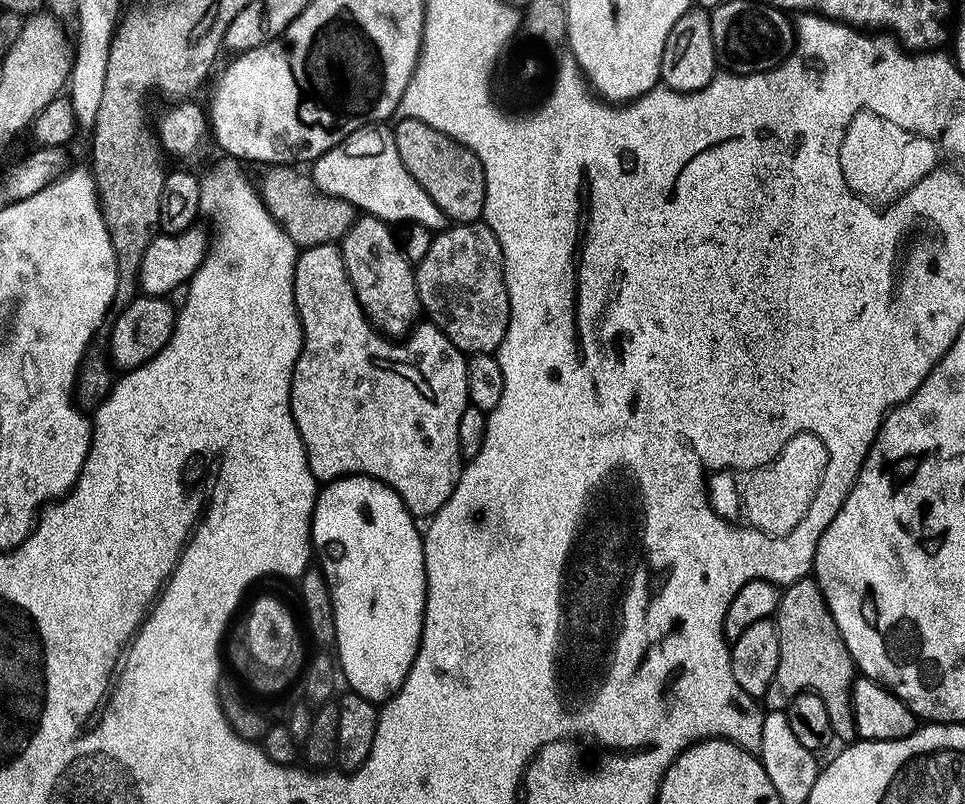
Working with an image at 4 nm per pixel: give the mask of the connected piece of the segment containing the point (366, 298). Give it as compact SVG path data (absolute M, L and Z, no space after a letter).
M357 215L338 247L354 294L369 322L389 338L403 338L421 319L420 295L414 266L404 257L397 237L384 223L379 216Z

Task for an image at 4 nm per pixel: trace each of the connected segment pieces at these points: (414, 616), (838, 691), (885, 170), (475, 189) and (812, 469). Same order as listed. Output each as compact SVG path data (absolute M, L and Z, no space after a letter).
M345 476L339 480L325 483L319 489L316 497L316 508L312 512L312 532L310 544L314 549L314 556L318 561L318 567L324 573L324 580L332 592L332 613L336 623L336 642L334 645L335 655L338 657L338 668L342 673L342 680L348 683L347 687L356 692L362 698L372 701L373 704L380 706L387 702L390 697L398 691L406 682L406 678L412 669L414 658L420 649L420 639L424 629L424 607L428 597L428 579L424 569L424 542L421 529L416 529L417 521L414 519L407 506L402 502L402 498L395 490L381 480L374 480L370 476Z
M815 579L791 581L781 591L774 623L778 630L780 661L762 697L763 707L770 712L782 712L797 692L816 692L818 698L826 702L826 714L830 714L833 737L837 741L844 740L840 742L855 741L852 682L857 679L858 669L852 661L850 650L846 650L838 622L834 622L834 614L830 614L830 606L826 606L826 598Z
M862 111L852 116L846 134L840 136L837 159L841 175L828 182L836 184L840 178L852 200L880 200L880 209L886 208L912 196L912 180L920 172L928 172L934 154L946 144L944 136L908 136L900 128L876 120L870 111Z
M400 118L392 128L394 142L398 146L398 158L410 170L410 178L430 194L434 206L442 210L449 221L457 224L471 224L484 214L486 178L482 162L466 146L456 143L446 134L426 126L421 120Z
M793 436L792 442L784 449L783 455L776 464L757 472L747 481L746 500L750 518L747 527L756 528L768 536L785 536L798 522L802 522L810 511L810 502L822 482L824 467L828 461L826 446L815 436L804 438Z

